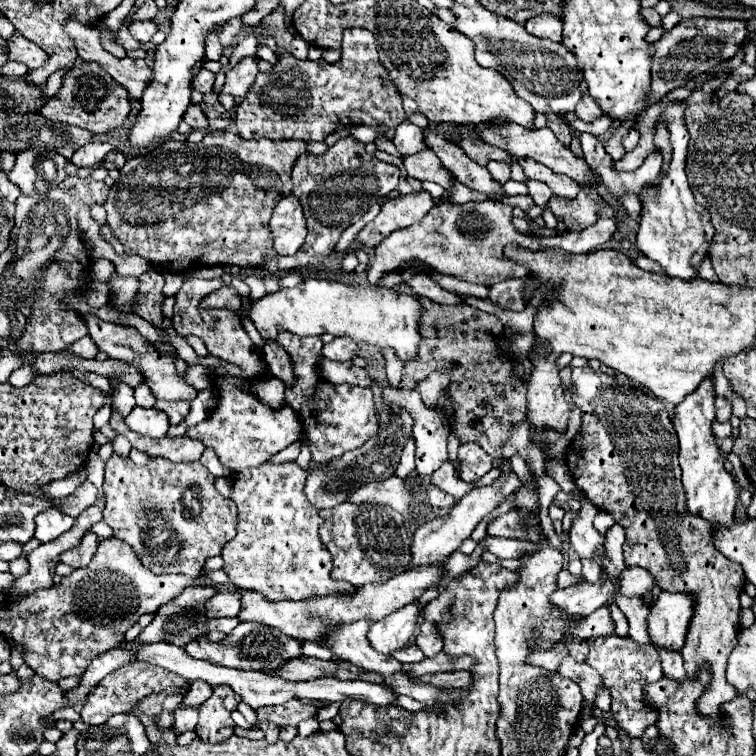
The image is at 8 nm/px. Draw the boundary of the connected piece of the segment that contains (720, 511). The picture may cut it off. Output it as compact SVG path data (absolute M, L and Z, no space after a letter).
M704 380L696 392L686 396L676 406L674 416L674 428L680 440L680 454L678 462L682 468L682 486L686 492L686 508L690 514L696 514L714 526L728 528L736 522L736 500L738 490L734 478L724 468L724 456L720 454L720 448L716 444L716 438L712 434L712 422L714 422L714 386L712 380Z

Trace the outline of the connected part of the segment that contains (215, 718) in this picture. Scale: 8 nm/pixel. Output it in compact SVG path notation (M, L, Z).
M224 684L214 686L212 696L200 706L200 720L196 726L196 734L202 740L212 740L212 742L230 738L236 726L230 714L236 710L238 702L240 700L236 692L232 692L232 688Z

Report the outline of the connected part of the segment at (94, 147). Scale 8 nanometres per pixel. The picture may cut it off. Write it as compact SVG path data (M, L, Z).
M92 140L92 142L88 142L86 146L78 148L70 160L72 160L78 168L90 168L90 166L102 162L104 156L106 156L112 148L114 148L114 146L112 146L110 142L106 142L106 140Z

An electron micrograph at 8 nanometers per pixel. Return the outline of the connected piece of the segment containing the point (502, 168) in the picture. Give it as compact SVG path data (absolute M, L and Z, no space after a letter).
M490 160L490 162L486 164L486 168L490 170L490 174L492 174L494 180L498 180L498 182L502 182L502 184L508 180L508 164L504 164L504 162L496 162L496 160Z

